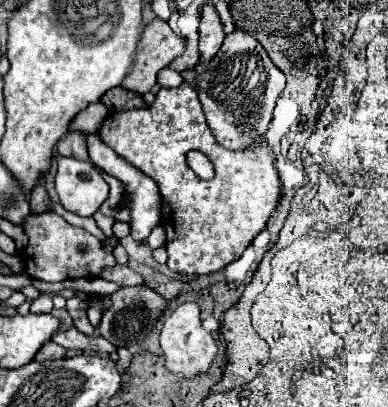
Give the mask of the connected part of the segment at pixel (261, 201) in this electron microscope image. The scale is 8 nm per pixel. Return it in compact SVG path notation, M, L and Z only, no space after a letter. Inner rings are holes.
M183 82L177 88L161 88L155 96L153 106L149 108L111 112L97 134L105 144L113 146L113 150L117 150L121 158L135 164L139 170L143 170L159 184L163 196L161 226L167 232L167 266L179 274L211 274L237 260L253 242L253 238L267 226L267 220L273 216L279 204L283 184L275 168L275 160L271 158L269 142L257 140L247 150L227 150L221 144L217 144L205 120L201 102L197 98L197 90L187 82ZM189 150L201 150L213 160L215 178L203 180L187 166Z

